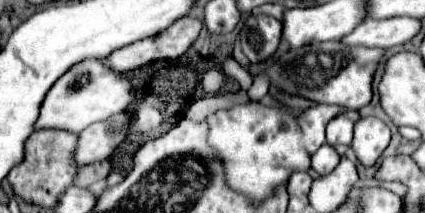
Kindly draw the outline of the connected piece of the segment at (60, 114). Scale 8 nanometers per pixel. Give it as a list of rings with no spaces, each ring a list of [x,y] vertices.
[[[90,58],[88,62],[78,62],[76,66],[72,66],[72,70],[68,70],[68,74],[60,76],[60,82],[56,82],[56,86],[52,86],[52,90],[46,94],[34,128],[60,128],[80,134],[80,130],[84,130],[92,122],[100,122],[104,118],[110,118],[112,114],[124,112],[130,106],[132,98],[134,84],[124,78],[124,74],[104,66],[102,60]]]

